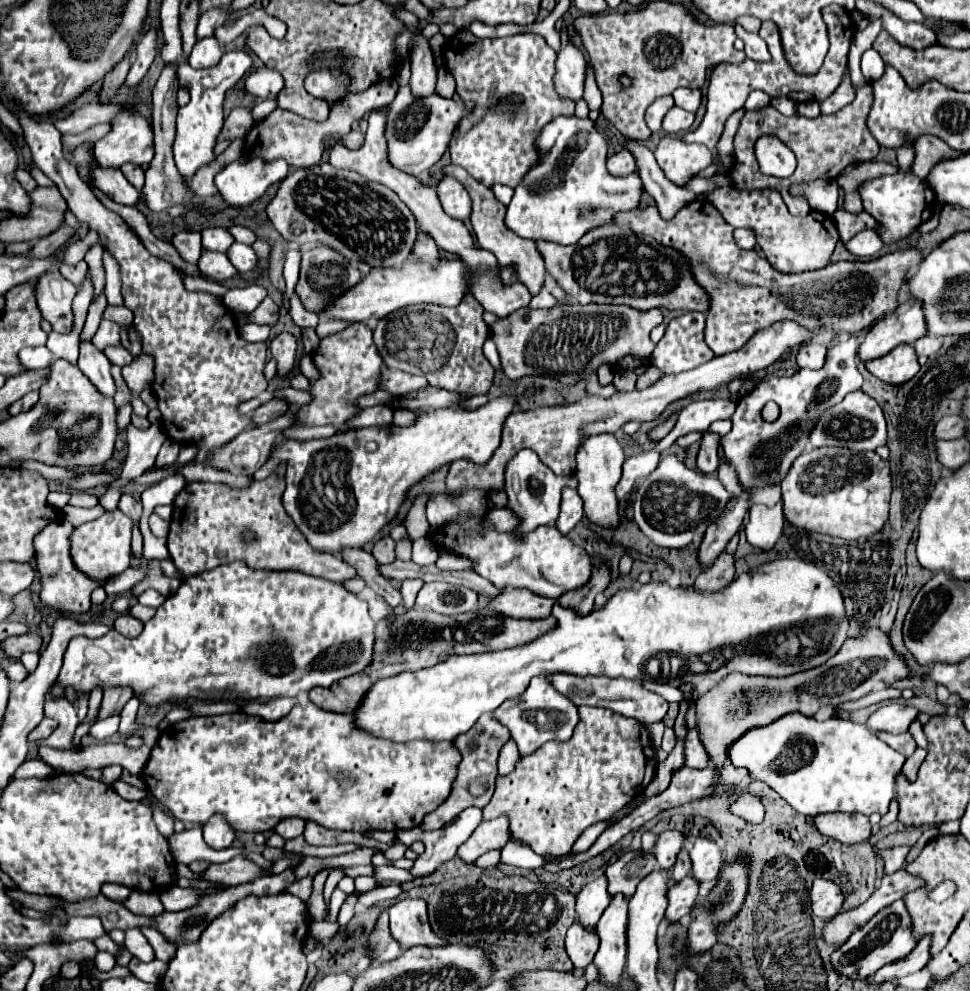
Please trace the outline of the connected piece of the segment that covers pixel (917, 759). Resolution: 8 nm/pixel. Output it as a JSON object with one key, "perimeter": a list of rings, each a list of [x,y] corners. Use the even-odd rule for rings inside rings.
{"perimeter":[[[918,747],[914,754],[904,763],[902,773],[908,778],[908,780],[910,780],[910,782],[916,780],[919,766],[925,759],[927,753],[927,749]]]}

